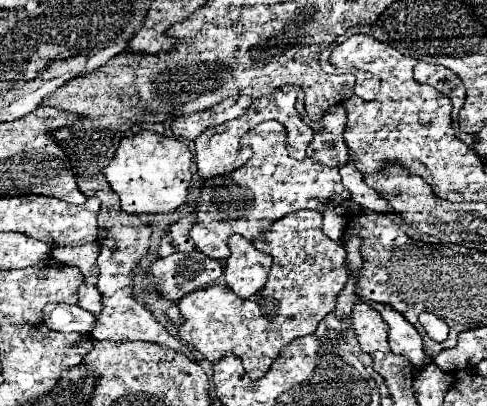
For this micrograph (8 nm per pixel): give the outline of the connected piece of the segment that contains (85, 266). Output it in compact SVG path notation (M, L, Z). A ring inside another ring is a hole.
M87 244L87 246L77 246L77 248L53 248L51 250L51 258L55 262L79 268L85 276L85 282L89 282L89 284L95 284L97 276L99 276L97 254L99 254L97 244Z

